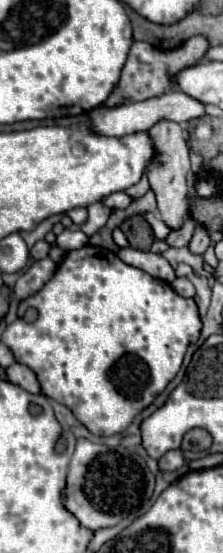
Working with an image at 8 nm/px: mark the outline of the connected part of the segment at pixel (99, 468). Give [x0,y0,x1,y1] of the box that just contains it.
[62,438,154,532]

